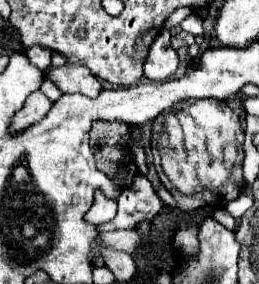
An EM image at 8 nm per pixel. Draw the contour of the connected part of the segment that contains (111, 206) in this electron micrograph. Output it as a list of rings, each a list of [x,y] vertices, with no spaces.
[[[97,191],[97,199],[95,199],[93,207],[89,209],[89,213],[85,217],[87,217],[87,221],[99,225],[99,223],[111,221],[115,213],[117,213],[117,203],[109,201],[109,199],[103,199],[103,195]]]

